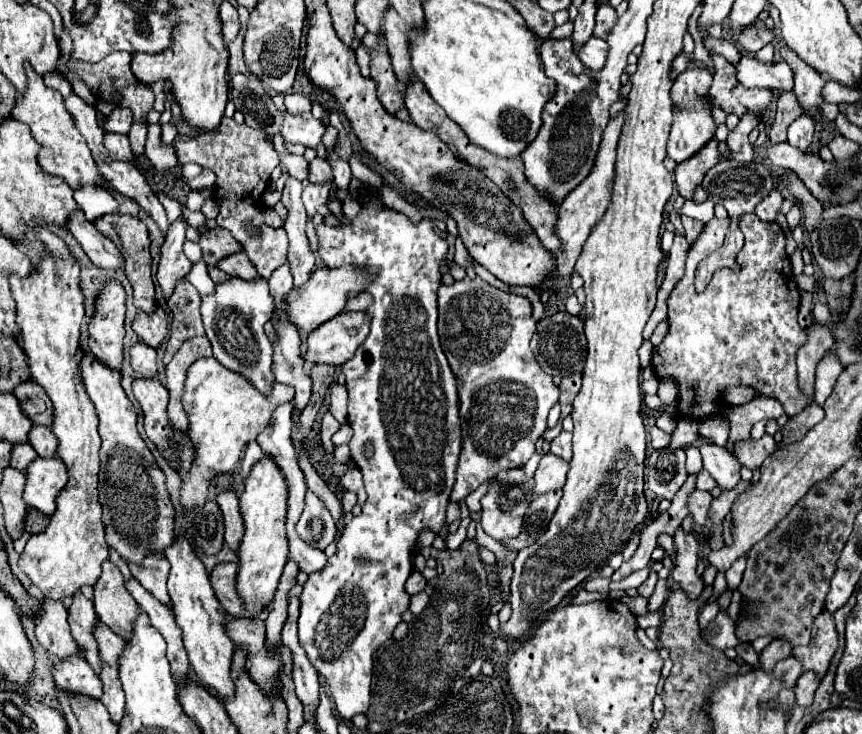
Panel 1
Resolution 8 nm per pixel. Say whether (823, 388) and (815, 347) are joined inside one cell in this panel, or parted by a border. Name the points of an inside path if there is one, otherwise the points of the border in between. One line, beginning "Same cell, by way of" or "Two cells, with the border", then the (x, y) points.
Two cells, with the border (815, 400), (815, 379), (817, 367), (819, 366), (819, 363), (824, 359), (824, 356), (828, 352), (830, 352), (830, 350), (834, 349)

